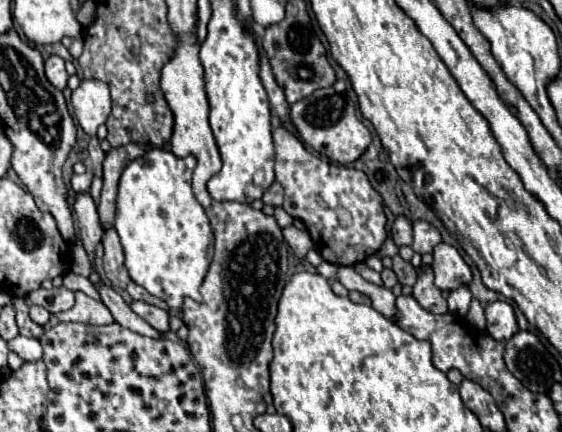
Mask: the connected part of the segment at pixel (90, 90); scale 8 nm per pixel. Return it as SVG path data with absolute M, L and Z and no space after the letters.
M83 79L81 85L71 93L71 103L81 129L95 137L97 127L105 123L111 113L109 87L97 79Z

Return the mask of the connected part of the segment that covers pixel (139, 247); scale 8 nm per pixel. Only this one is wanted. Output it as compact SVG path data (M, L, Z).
M151 147L143 157L133 159L119 179L115 229L125 251L125 267L135 283L161 297L171 309L181 309L183 297L201 301L199 285L213 259L213 229L191 187L195 163L193 155L181 159Z

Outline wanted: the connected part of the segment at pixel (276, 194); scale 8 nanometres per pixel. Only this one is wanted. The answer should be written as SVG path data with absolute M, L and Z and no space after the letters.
M275 181L269 191L263 195L263 203L265 205L273 205L273 207L281 207L283 205L283 187Z

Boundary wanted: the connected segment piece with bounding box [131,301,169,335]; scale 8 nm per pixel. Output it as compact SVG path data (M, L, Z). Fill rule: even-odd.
M133 301L131 303L131 309L143 317L153 329L157 329L161 335L169 333L169 313L165 309L159 309L155 305L149 305L149 303L143 303L143 301Z

